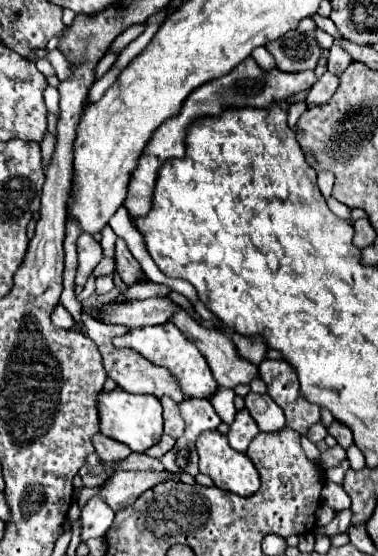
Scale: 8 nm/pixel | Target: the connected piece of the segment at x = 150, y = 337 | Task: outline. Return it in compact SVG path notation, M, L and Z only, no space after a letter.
M171 322L163 324L163 326L141 326L141 328L133 328L129 330L125 336L119 336L113 340L113 344L117 348L131 348L135 352L139 352L143 358L147 358L149 362L153 362L155 366L163 366L167 368L175 380L179 382L179 388L183 390L183 394L187 398L209 398L215 390L217 390L217 382L211 374L211 368L207 366L205 356L199 352L199 348Z

